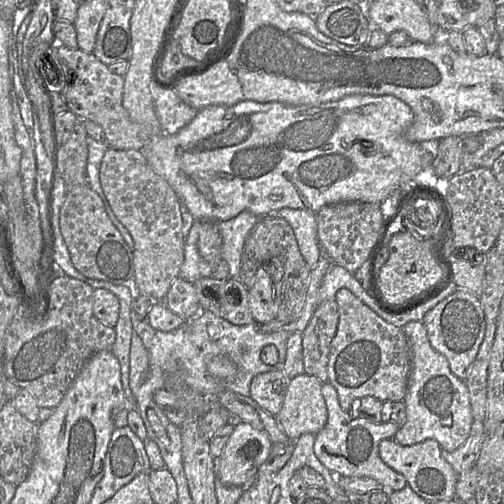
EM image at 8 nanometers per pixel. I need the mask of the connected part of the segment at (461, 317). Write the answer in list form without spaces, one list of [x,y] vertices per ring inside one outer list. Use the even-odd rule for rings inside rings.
[[[457,289],[429,310],[422,322],[431,346],[445,356],[451,372],[464,381],[485,336],[485,317],[478,297],[467,290]]]

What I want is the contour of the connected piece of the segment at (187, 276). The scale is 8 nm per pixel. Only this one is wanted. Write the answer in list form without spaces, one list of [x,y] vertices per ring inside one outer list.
[[[195,219],[185,241],[184,262],[178,276],[191,283],[212,276],[212,266],[203,259],[198,251],[200,228],[201,221]]]

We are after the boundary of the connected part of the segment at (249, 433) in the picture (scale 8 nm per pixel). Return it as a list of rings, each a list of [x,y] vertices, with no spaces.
[[[238,421],[220,456],[215,474],[223,484],[245,487],[266,461],[273,444],[268,435],[250,424]]]

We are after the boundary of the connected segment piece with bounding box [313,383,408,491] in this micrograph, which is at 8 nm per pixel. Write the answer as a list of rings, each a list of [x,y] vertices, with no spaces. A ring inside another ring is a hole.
[[[330,383],[322,384],[322,396],[327,408],[327,422],[316,435],[313,446],[319,461],[336,476],[369,477],[379,482],[384,491],[403,489],[408,484],[405,477],[388,467],[378,453],[381,440],[393,439],[399,428],[389,422],[372,423],[352,417],[340,407],[337,391]]]

